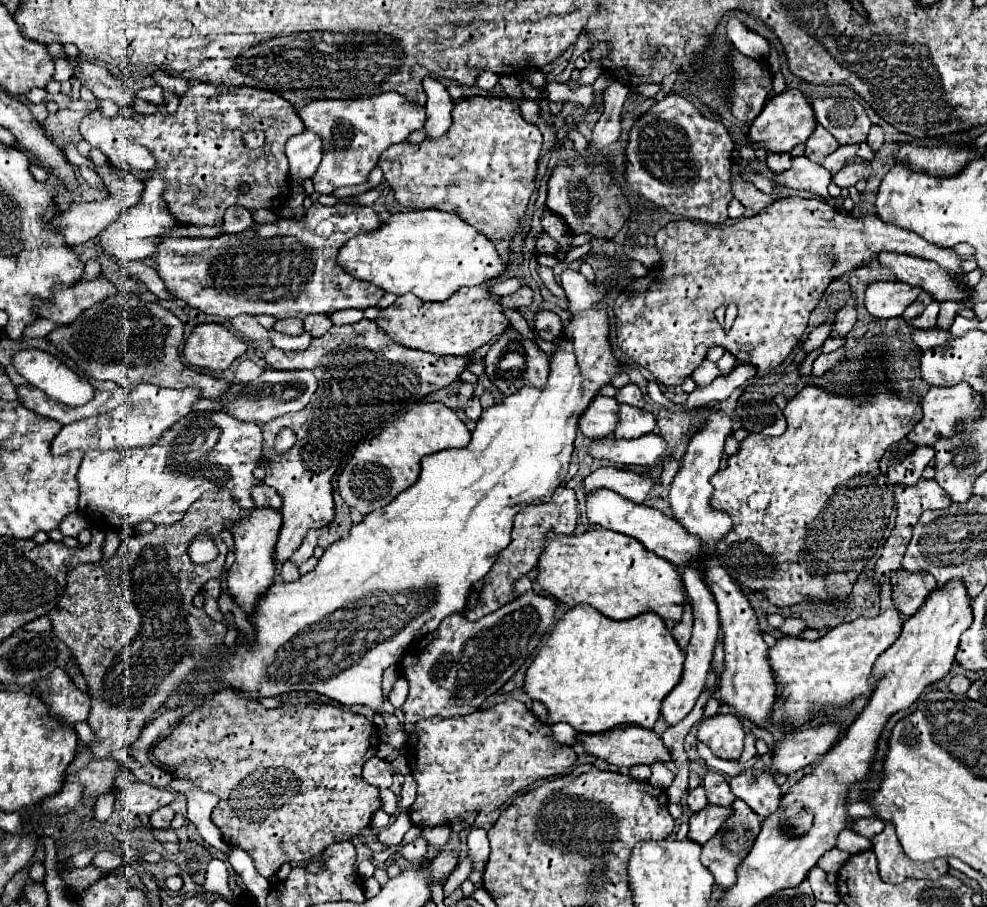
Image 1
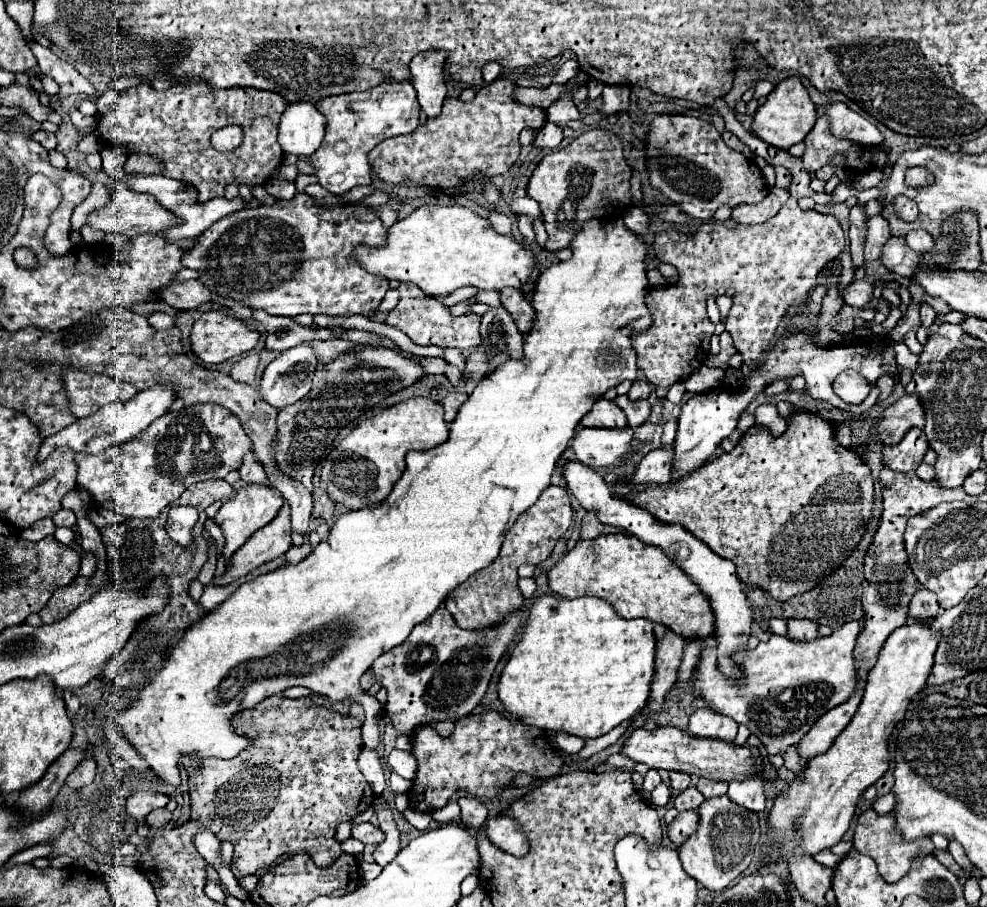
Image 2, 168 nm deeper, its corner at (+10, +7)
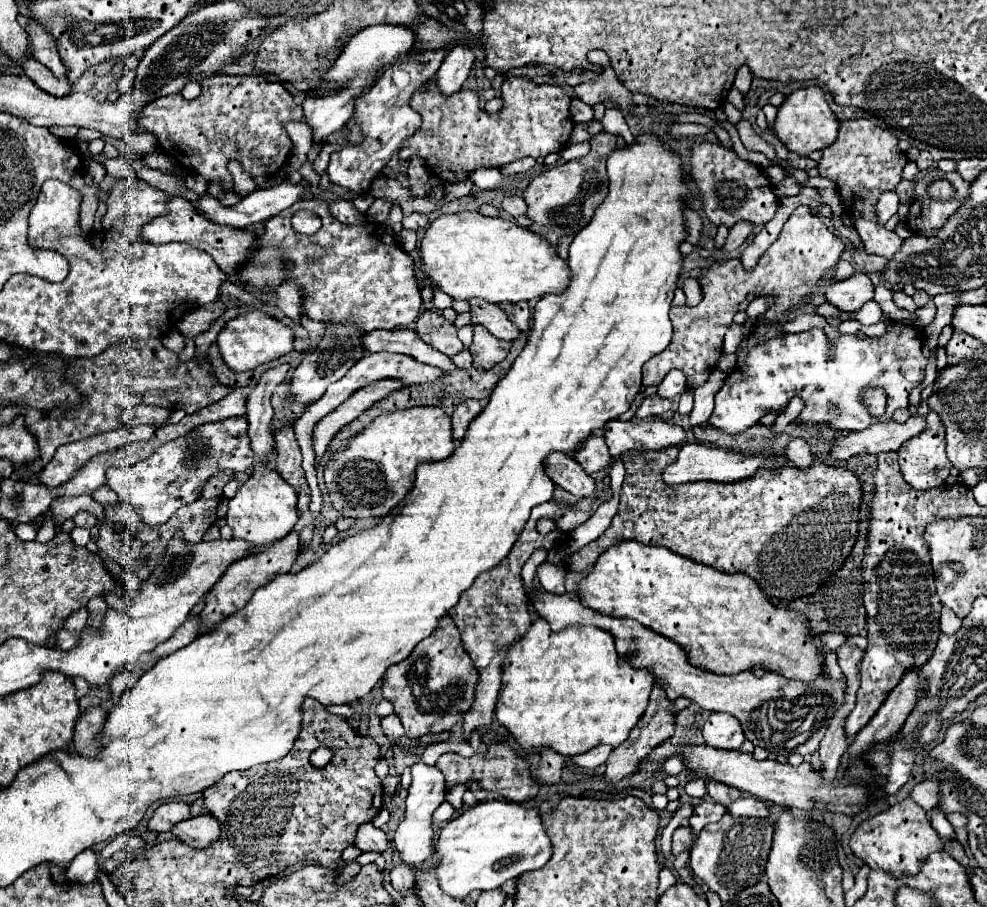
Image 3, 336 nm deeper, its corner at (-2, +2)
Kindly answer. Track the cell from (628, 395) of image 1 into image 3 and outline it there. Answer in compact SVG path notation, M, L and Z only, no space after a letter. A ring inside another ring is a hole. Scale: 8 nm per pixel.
M680 370L668 372L666 378L664 378L664 380L660 382L660 386L658 386L658 394L660 394L662 398L674 398L674 396L682 394L684 390L688 390L688 386L686 386L686 376L684 376L684 372L680 372Z

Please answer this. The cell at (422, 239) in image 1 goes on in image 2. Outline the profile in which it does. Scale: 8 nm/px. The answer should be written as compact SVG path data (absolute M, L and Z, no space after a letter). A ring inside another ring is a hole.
M460 205L418 207L388 229L384 245L356 245L354 259L368 273L388 281L412 281L430 297L446 297L464 285L476 285L478 289L520 287L530 279L534 267L528 245L496 233L488 219Z

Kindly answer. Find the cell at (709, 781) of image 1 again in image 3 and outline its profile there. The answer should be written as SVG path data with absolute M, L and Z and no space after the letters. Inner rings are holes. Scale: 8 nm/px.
M710 780L710 782L708 782L708 794L710 794L710 798L712 798L714 802L720 802L720 804L728 806L730 802L738 800L742 792L736 790L736 788L732 788L732 786L726 786L726 784L720 784L720 782L716 782L716 780Z

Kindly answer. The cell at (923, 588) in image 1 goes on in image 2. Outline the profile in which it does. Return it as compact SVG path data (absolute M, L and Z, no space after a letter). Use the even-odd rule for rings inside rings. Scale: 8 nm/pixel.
M920 585L920 589L916 591L908 607L908 617L910 619L934 619L938 613L940 613L940 607L938 607L936 595L928 591L924 585Z

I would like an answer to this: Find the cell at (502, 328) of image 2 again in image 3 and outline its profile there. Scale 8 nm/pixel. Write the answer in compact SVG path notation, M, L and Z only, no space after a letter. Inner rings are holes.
M470 300L472 324L482 324L500 340L516 340L520 330L504 316L504 312L496 304L488 304L486 300Z

